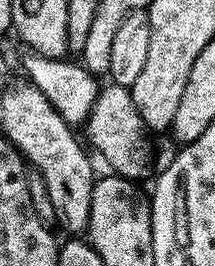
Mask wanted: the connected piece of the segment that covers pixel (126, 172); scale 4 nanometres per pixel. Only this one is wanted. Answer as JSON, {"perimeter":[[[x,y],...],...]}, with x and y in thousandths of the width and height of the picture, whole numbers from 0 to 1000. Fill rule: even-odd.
{"perimeter":[[[526,308],[479,320],[391,462],[391,485],[433,549],[423,560],[465,579],[526,650],[628,684],[693,680],[712,665],[726,628],[716,632],[716,556],[698,526],[707,511],[591,327]]]}

